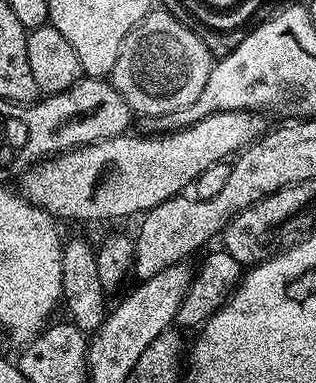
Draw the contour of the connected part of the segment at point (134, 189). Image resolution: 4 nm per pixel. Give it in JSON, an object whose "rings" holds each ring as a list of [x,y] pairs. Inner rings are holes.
{"rings":[[[219,111],[207,115],[183,129],[173,129],[157,134],[157,139],[146,135],[125,133],[118,137],[103,139],[85,147],[73,147],[58,155],[50,155],[23,172],[18,190],[24,198],[44,211],[49,211],[57,220],[63,219],[124,219],[127,215],[143,216],[145,211],[157,207],[162,201],[175,199],[183,187],[191,188],[204,170],[215,163],[223,163],[229,157],[249,147],[269,130],[265,116],[259,111]]]}

